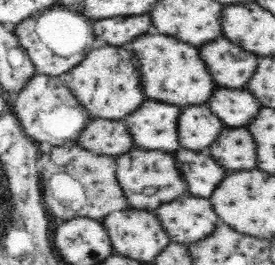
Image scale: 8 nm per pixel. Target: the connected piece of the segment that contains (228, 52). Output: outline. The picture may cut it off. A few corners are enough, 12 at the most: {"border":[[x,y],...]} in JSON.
{"border":[[227,38],[201,50],[213,78],[243,88],[259,62]]}

